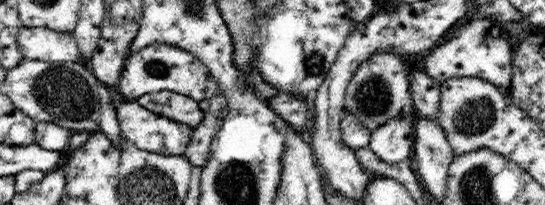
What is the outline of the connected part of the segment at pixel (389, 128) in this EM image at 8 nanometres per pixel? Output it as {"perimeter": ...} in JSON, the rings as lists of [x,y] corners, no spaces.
{"perimeter":[[[398,117],[387,120],[370,135],[369,147],[383,162],[396,164],[413,152],[414,129],[412,119]]]}

